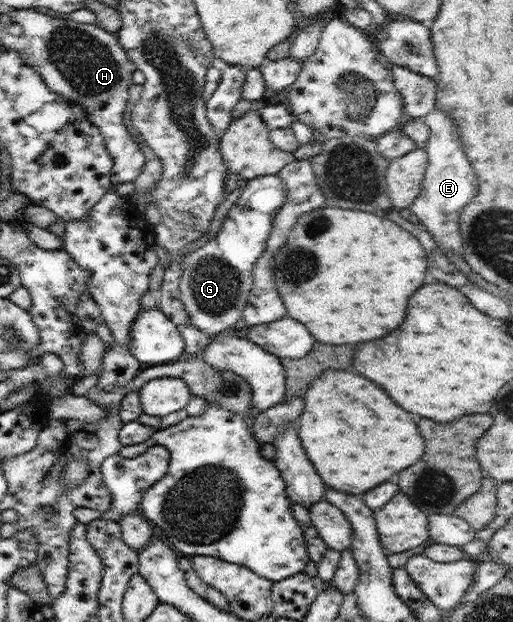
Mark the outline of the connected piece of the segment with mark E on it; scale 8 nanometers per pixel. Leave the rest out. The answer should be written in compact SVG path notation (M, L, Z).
M436 108L424 117L424 121L430 132L429 140L424 147L427 152L428 166L425 170L421 193L409 208L423 221L423 225L427 227L427 231L433 235L433 239L439 243L441 249L463 251L463 241L461 241L463 235L459 235L461 229L457 225L459 225L461 211L477 195L477 175L465 157L465 151L459 141L457 125L453 123L450 115L445 114L445 110Z

